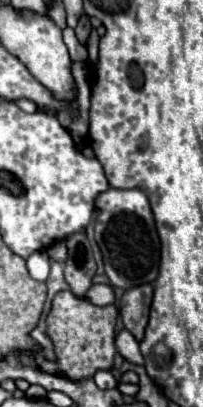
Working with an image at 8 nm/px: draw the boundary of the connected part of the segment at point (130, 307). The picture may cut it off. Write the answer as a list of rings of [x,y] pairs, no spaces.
[[[142,284],[142,286],[134,286],[134,288],[126,290],[120,300],[122,322],[124,322],[126,330],[130,330],[134,334],[136,340],[142,340],[142,336],[144,336],[150,304],[152,304],[152,286],[150,284]]]

